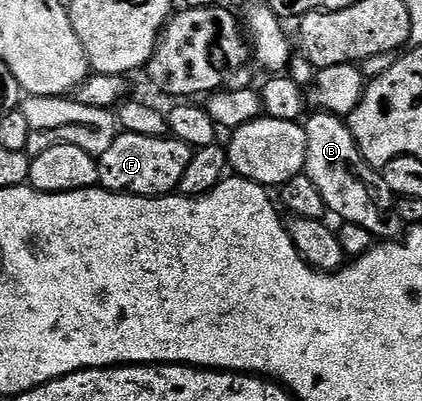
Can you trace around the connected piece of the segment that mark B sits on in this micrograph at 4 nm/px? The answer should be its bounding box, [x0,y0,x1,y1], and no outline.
[304,110,406,239]

